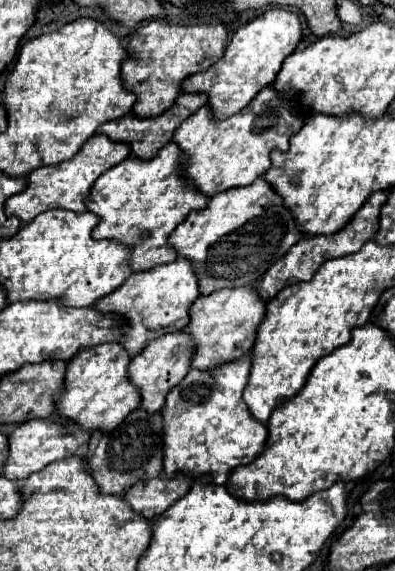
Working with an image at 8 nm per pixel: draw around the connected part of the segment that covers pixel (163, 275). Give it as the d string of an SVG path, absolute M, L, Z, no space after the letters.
M178 257L168 265L156 265L152 269L132 273L116 291L102 297L96 303L96 307L100 311L118 313L128 319L130 331L126 331L126 339L122 339L122 345L132 355L136 355L148 342L158 338L168 329L186 327L190 323L190 305L198 297L200 297L200 287L194 263L190 263L190 259Z

